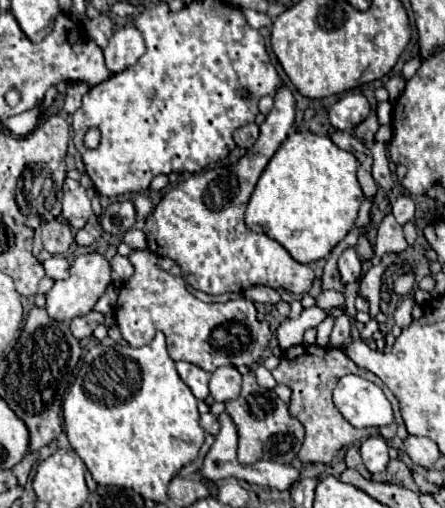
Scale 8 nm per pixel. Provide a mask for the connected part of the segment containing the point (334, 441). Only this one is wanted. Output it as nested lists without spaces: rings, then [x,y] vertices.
[[[296,345],[282,353],[280,365],[272,371],[276,383],[284,383],[292,389],[290,399],[290,413],[304,425],[306,439],[298,453],[298,459],[302,463],[330,463],[338,451],[362,437],[368,435],[382,435],[384,439],[392,439],[396,435],[398,423],[402,423],[402,417],[396,415],[396,421],[388,427],[372,427],[372,429],[356,429],[352,427],[342,413],[332,405],[332,389],[338,383],[338,377],[348,373],[358,373],[360,369],[352,359],[346,357],[342,349],[334,347],[318,347],[318,345]]]

